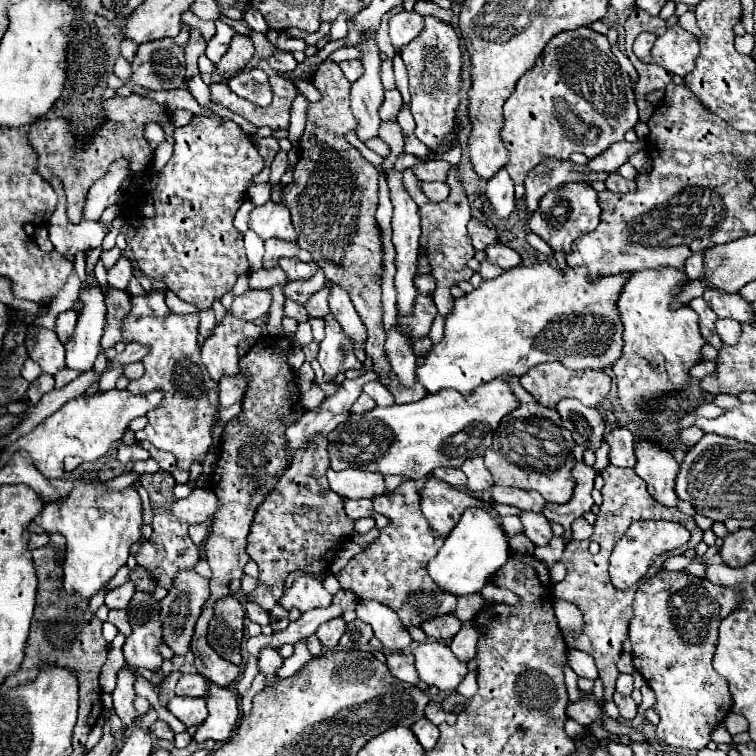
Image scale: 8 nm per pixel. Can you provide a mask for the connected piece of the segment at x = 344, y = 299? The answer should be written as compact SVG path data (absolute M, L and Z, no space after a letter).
M331 282L327 286L331 290L329 308L331 308L335 320L341 324L343 332L349 334L349 338L355 342L365 342L367 332L365 332L365 326L363 326L357 310L353 310L353 302L349 302L349 294L345 294L345 290L341 290L341 286L331 286Z

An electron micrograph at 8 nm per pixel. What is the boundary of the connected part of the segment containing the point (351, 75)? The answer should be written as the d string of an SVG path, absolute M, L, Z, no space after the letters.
M347 60L347 62L341 62L339 66L341 66L341 70L343 70L343 74L347 76L349 82L355 82L363 72L363 66L361 66L359 60Z

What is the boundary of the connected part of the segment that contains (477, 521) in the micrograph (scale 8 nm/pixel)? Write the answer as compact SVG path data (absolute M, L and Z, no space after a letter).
M465 510L455 530L445 538L439 554L427 564L427 574L441 590L453 596L469 596L489 584L489 576L507 562L507 556L509 544L501 526L483 510Z

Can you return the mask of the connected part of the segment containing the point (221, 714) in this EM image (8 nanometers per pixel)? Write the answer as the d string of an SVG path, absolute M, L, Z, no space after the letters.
M211 686L209 698L207 698L207 710L209 710L209 716L197 728L193 740L197 744L201 744L205 740L215 740L217 744L227 742L231 738L231 732L235 730L237 718L239 718L237 694L229 688Z

